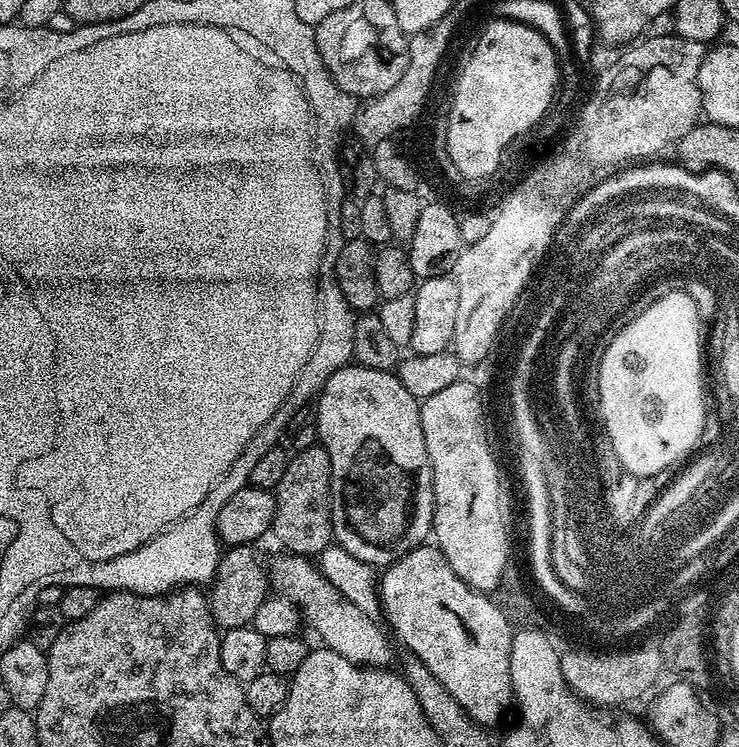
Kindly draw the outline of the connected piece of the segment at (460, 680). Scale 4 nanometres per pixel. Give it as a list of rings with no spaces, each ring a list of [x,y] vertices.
[[[435,546],[410,550],[383,572],[378,580],[380,607],[383,619],[388,619],[391,635],[397,641],[400,639],[407,651],[418,657],[430,674],[454,694],[454,702],[466,710],[472,721],[492,730],[514,708],[510,678],[514,628],[504,616],[503,607],[462,582]]]

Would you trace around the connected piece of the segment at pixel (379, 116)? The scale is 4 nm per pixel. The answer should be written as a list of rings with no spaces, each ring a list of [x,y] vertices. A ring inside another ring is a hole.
[[[446,15],[434,26],[430,26],[424,32],[415,33],[408,41],[408,61],[402,78],[398,84],[392,86],[378,97],[365,99],[356,109],[356,117],[352,120],[351,131],[356,132],[358,139],[364,146],[371,146],[380,137],[388,135],[395,128],[400,128],[402,120],[415,115],[419,108],[419,101],[423,100],[424,89],[431,79],[432,68],[436,67],[437,56],[440,55],[440,48],[444,48],[444,42],[448,40],[449,29],[452,29],[454,16]]]

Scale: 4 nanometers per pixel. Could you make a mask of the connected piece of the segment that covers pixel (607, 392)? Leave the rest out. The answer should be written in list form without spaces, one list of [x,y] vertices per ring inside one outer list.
[[[671,290],[650,306],[646,306],[646,310],[642,310],[642,314],[638,314],[638,318],[634,318],[634,322],[630,322],[626,326],[624,336],[619,336],[616,339],[616,344],[606,346],[598,370],[598,394],[600,395],[598,416],[599,419],[604,419],[603,431],[607,433],[608,439],[612,443],[615,460],[621,463],[630,476],[635,478],[656,476],[659,472],[674,467],[679,460],[685,459],[684,461],[687,461],[697,451],[698,445],[701,443],[700,435],[706,421],[706,415],[704,415],[704,364],[700,361],[700,308],[696,305],[695,298],[687,296],[684,292]]]

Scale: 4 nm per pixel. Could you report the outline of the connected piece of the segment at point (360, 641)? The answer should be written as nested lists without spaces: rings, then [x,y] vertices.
[[[291,554],[285,557],[285,560],[274,568],[274,576],[275,579],[276,576],[280,579],[279,591],[282,596],[299,608],[307,627],[309,624],[324,639],[321,641],[327,647],[333,648],[350,662],[365,668],[384,668],[391,665],[388,663],[392,660],[393,641],[385,629],[380,629],[381,625],[377,621],[366,618],[366,614],[362,614],[362,610],[358,610],[354,602],[345,600],[342,594],[338,594],[338,590],[330,586],[328,579],[321,574],[319,567],[311,559]]]

